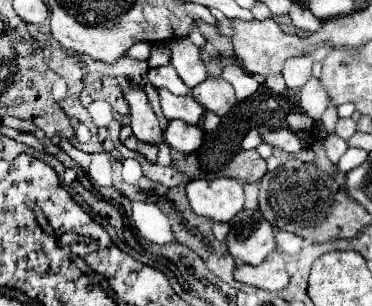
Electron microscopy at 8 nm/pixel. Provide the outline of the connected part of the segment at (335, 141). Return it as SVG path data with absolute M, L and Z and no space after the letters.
M330 134L324 142L324 148L326 148L326 156L332 160L332 164L338 164L340 156L348 150L348 142L338 138L336 134Z

